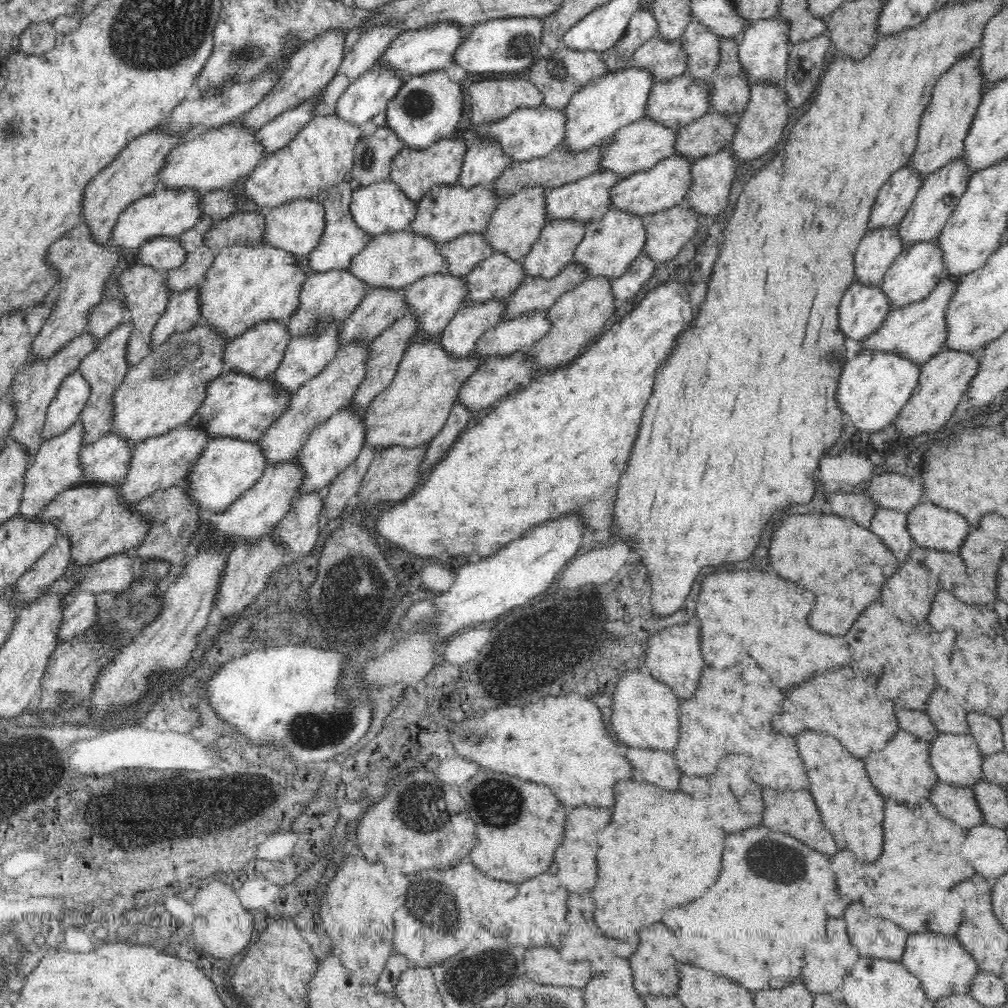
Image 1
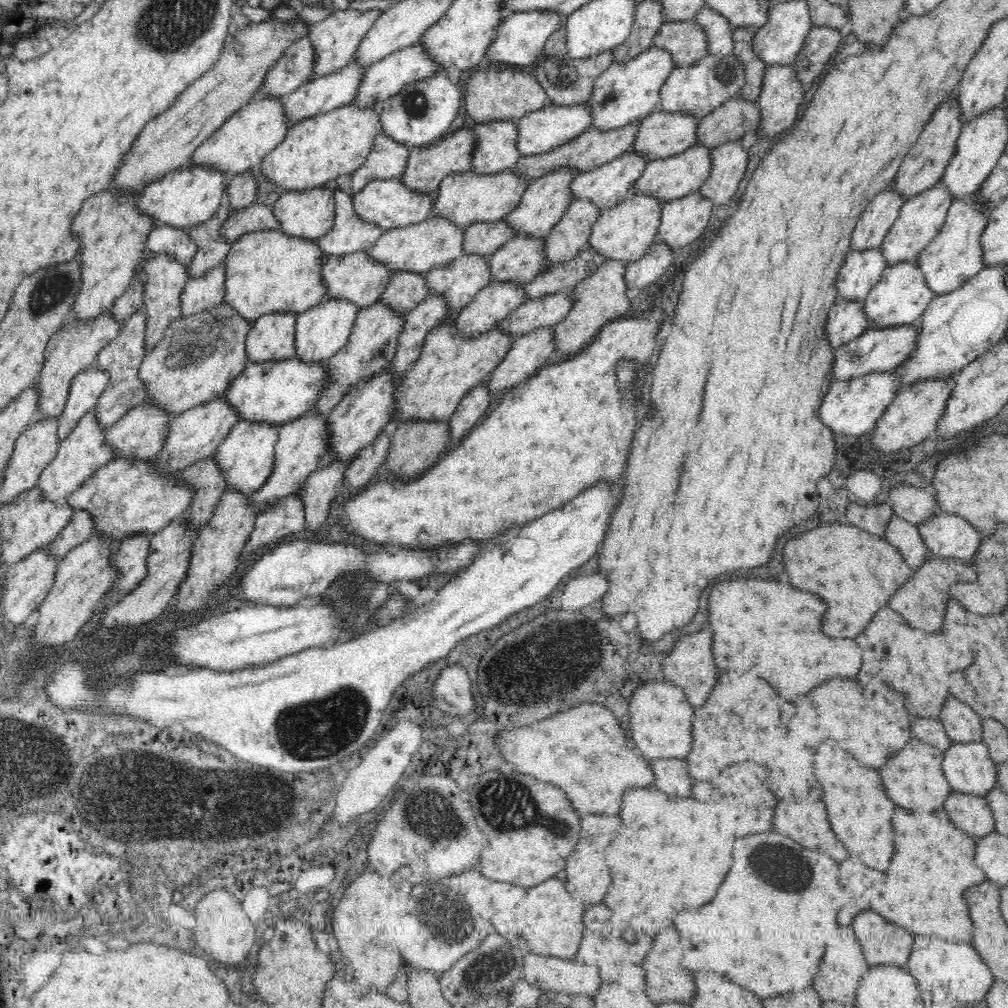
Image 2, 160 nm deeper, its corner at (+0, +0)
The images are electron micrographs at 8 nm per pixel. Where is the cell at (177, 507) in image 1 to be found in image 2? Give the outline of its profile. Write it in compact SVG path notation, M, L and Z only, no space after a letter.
M212 454L207 459L201 459L177 476L177 482L182 486L193 487L193 502L183 515L183 522L188 522L196 531L207 524L227 490L225 479L221 476L221 468L214 463L215 456L216 454Z

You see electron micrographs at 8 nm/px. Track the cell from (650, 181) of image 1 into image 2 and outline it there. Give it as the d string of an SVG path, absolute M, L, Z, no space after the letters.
M696 143L684 152L648 162L642 176L635 182L632 191L637 194L653 196L661 203L679 199L690 193L698 193L701 184L709 177L713 164L710 162L711 149Z

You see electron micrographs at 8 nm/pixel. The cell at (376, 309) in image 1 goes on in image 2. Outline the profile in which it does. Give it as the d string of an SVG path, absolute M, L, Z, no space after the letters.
M395 271L379 302L387 303L393 310L409 313L430 294L424 273Z

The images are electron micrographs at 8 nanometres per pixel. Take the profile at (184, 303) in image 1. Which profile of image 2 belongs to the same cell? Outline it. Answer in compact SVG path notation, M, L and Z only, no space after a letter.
M225 265L187 280L181 294L182 315L192 316L225 300Z

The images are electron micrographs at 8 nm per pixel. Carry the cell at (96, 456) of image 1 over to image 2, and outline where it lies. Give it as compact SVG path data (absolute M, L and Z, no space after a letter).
M146 401L108 429L108 443L116 447L116 458L154 459L166 440L171 420L165 410Z

